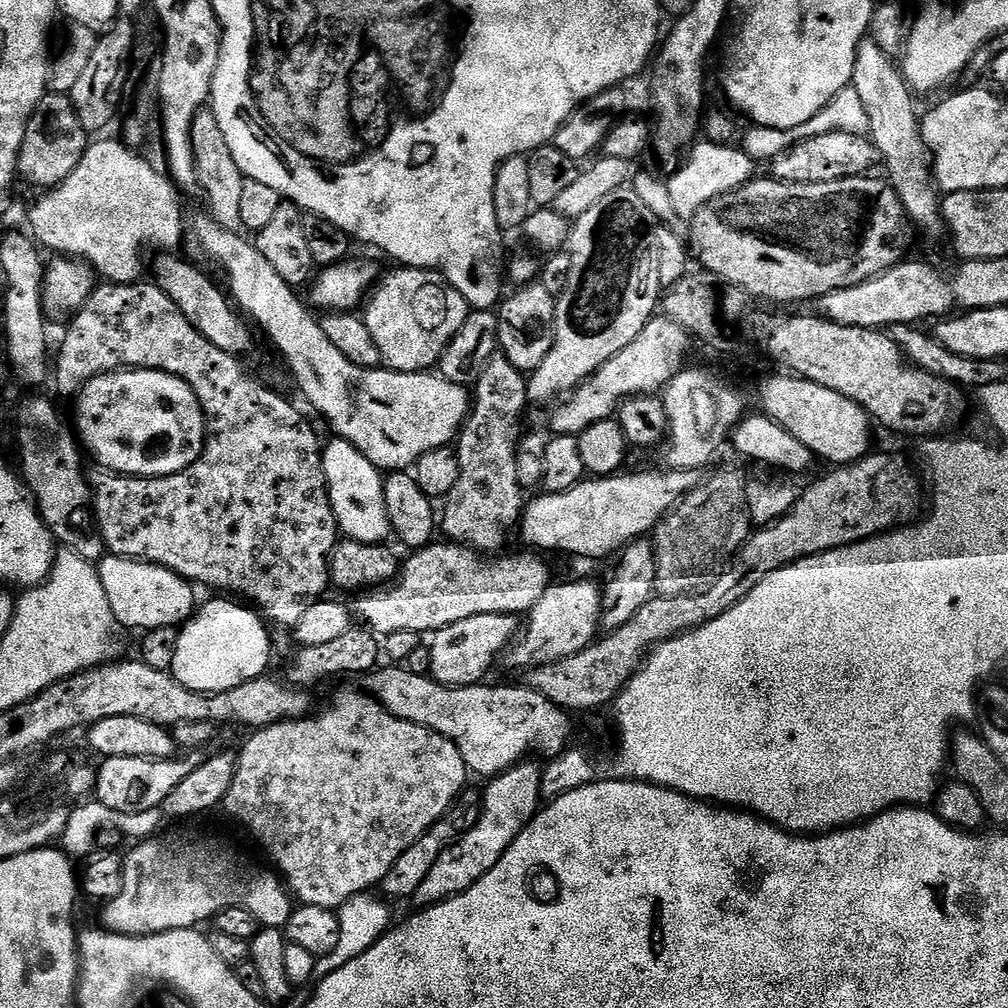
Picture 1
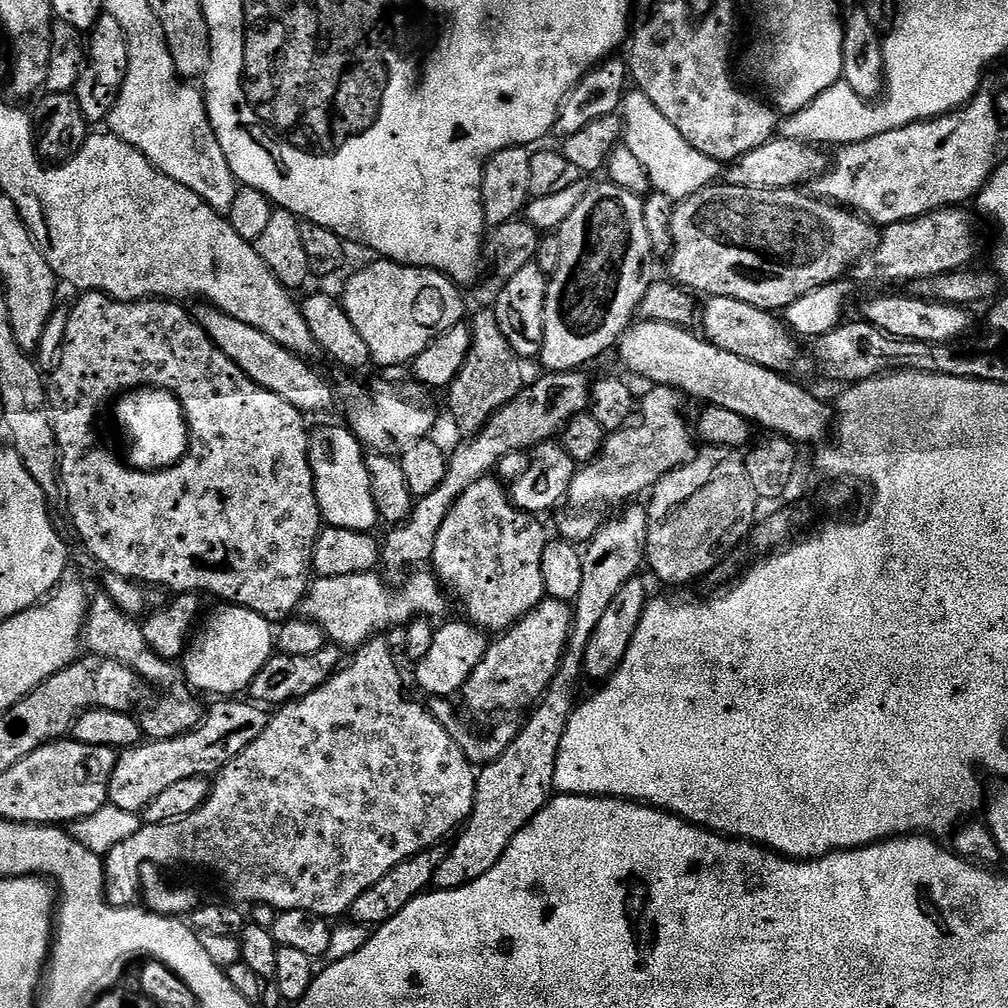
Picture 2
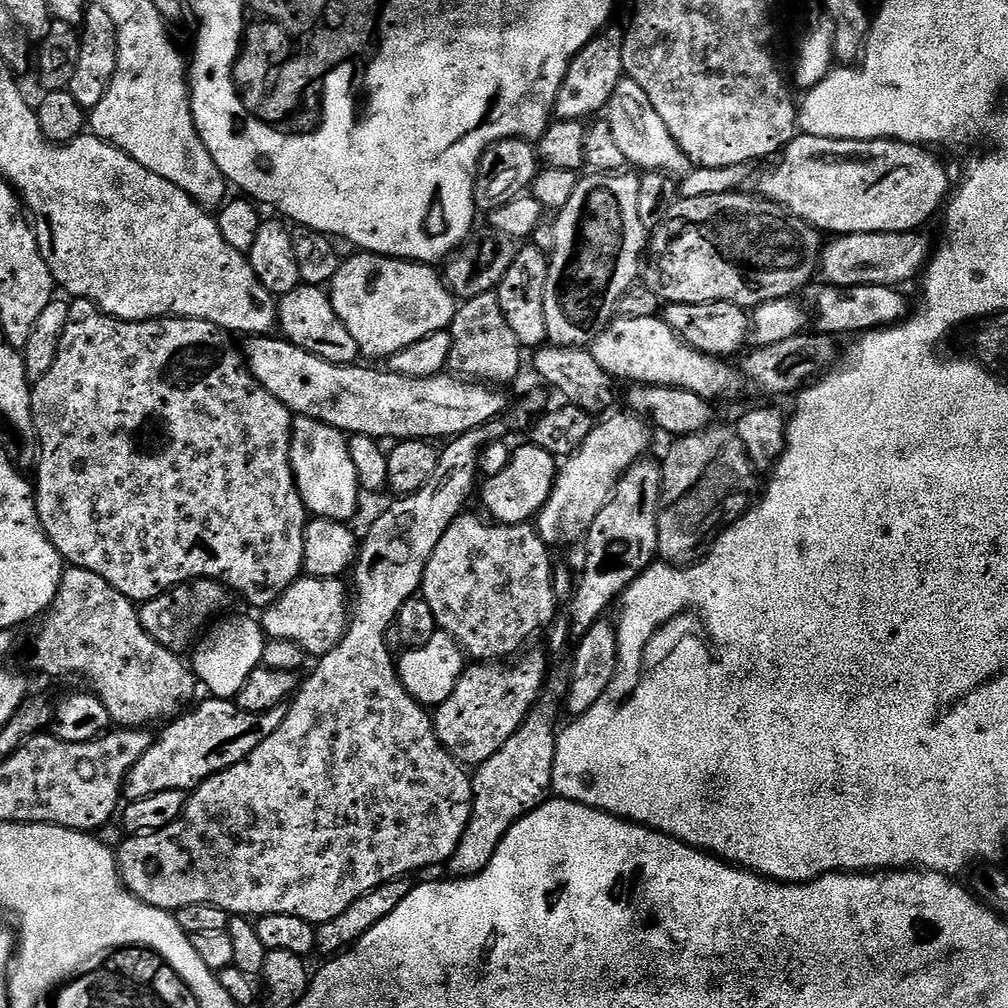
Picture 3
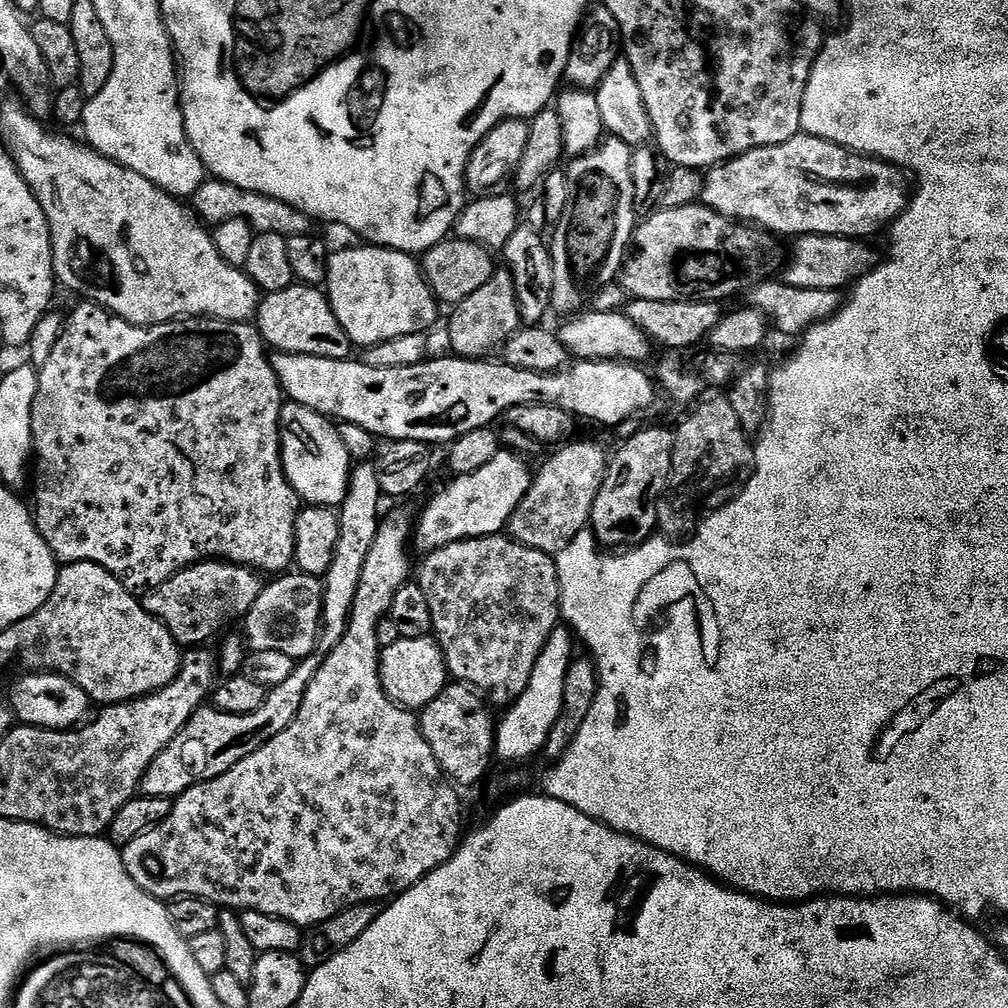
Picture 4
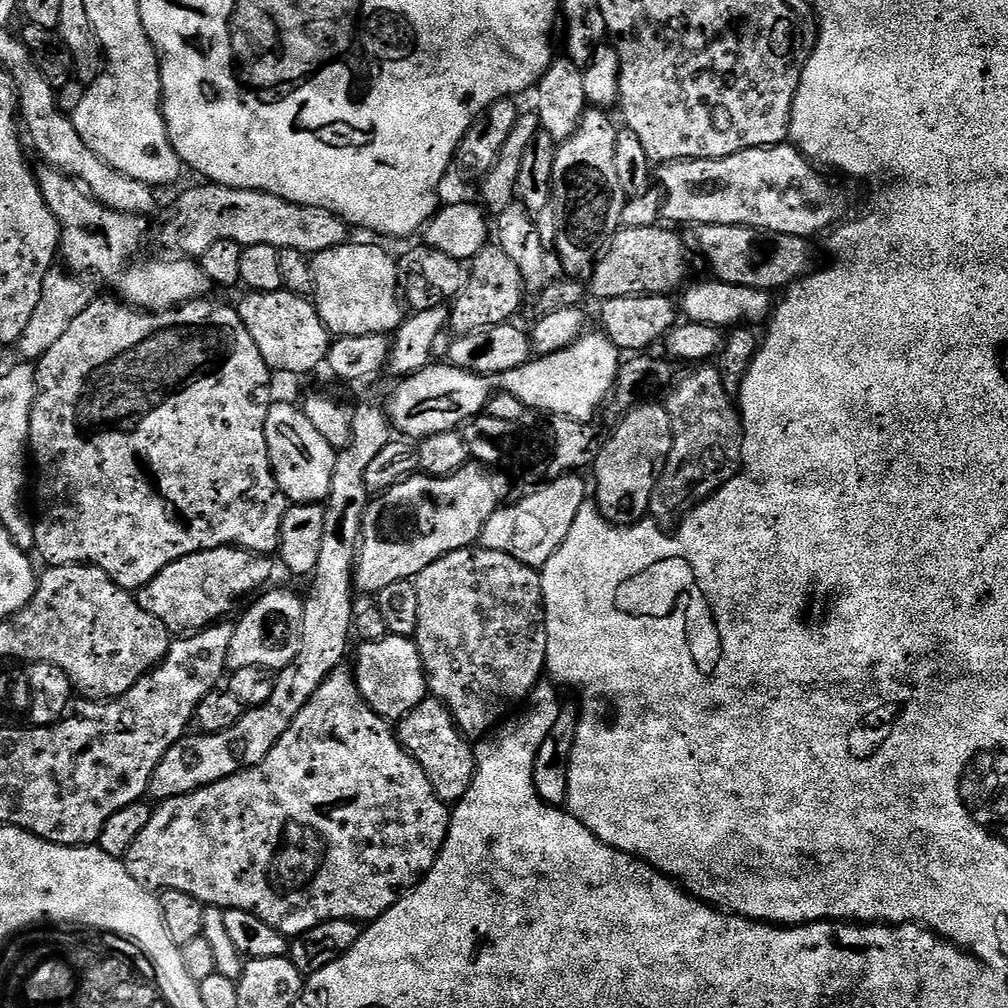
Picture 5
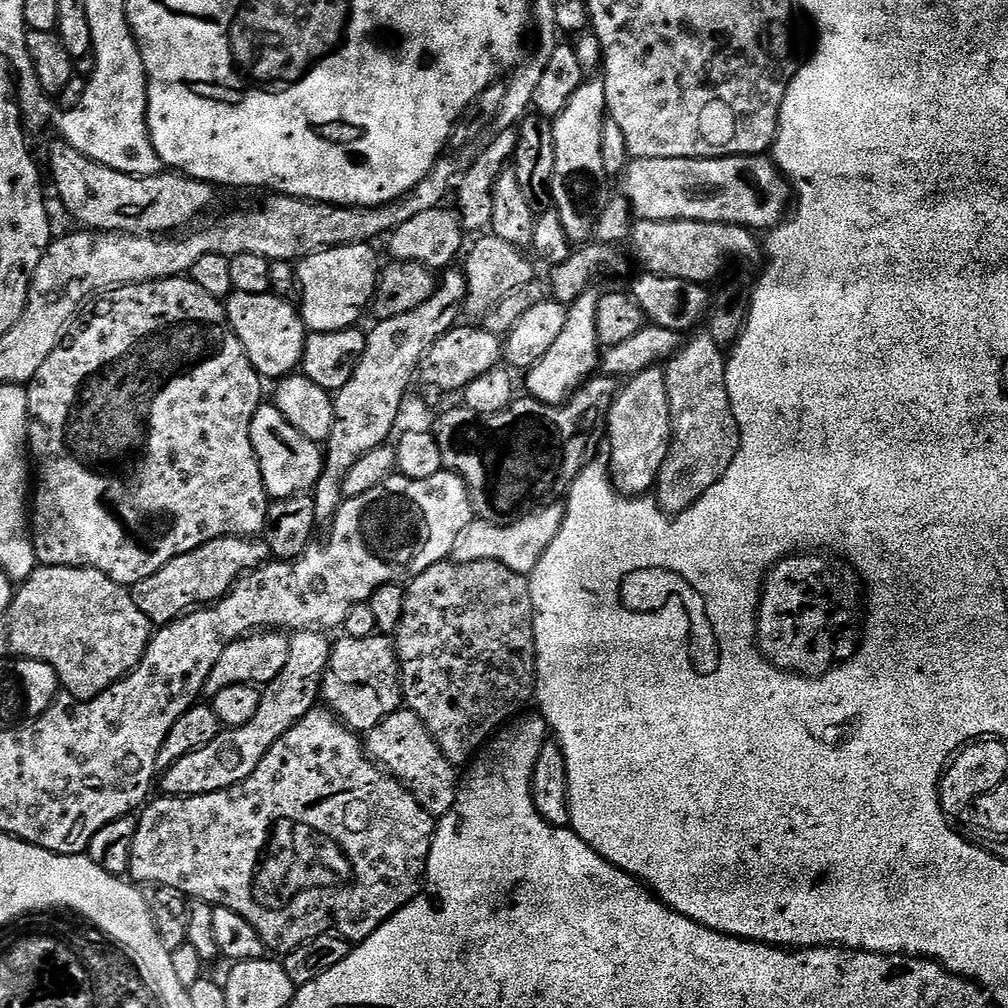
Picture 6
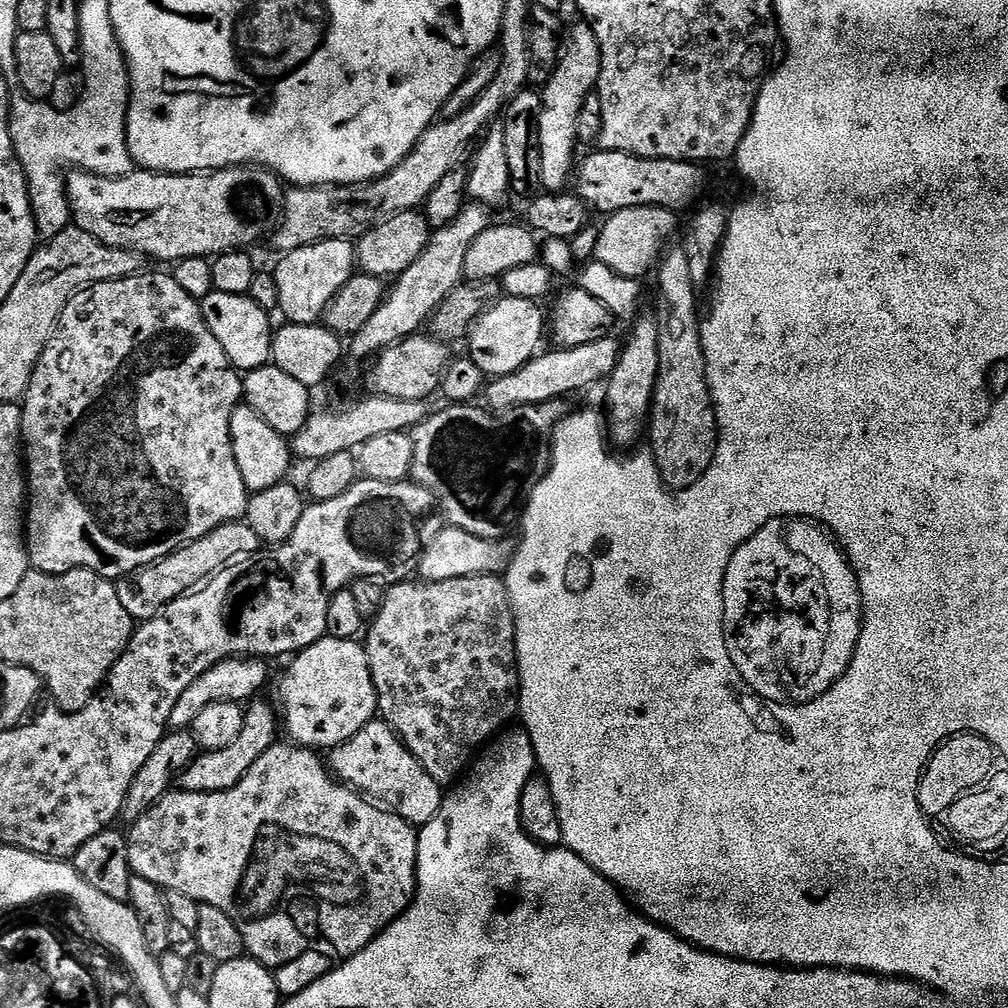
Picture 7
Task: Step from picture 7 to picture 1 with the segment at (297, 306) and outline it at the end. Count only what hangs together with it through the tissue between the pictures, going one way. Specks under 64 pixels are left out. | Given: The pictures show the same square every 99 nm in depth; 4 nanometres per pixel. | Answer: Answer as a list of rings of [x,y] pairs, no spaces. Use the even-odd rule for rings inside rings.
[[[403,266],[395,270],[397,272],[389,276],[387,273],[371,293],[362,312],[364,324],[370,330],[370,338],[374,338],[374,346],[378,346],[383,367],[393,372],[435,369],[454,334],[462,330],[469,306],[462,294],[458,294],[458,290],[454,290],[438,272]]]

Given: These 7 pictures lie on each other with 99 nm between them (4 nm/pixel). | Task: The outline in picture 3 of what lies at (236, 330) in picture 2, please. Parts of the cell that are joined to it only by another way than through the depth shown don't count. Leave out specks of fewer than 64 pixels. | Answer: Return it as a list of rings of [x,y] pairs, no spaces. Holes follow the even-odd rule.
[[[256,334],[249,340],[252,341],[242,348],[244,358],[248,361],[252,376],[267,392],[274,394],[274,398],[278,398],[278,402],[286,405],[289,412],[296,416],[308,416],[312,420],[329,424],[331,428],[337,428],[339,432],[345,434],[368,435],[375,438],[393,436],[391,439],[396,442],[401,440],[440,442],[503,417],[505,415],[503,412],[508,408],[507,398],[500,393],[503,391],[483,382],[461,378],[456,374],[410,378],[387,370],[379,372],[376,368],[331,364],[276,334]]]

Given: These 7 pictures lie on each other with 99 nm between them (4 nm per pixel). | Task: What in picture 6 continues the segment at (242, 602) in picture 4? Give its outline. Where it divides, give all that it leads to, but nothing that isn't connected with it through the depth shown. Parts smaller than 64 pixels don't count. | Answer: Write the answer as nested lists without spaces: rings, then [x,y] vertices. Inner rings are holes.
[[[223,536],[206,542],[162,566],[150,578],[131,585],[134,606],[152,621],[153,625],[163,626],[188,615],[189,612],[216,603],[236,585],[242,576],[247,576],[256,568],[269,563],[268,545],[260,538],[243,536]]]

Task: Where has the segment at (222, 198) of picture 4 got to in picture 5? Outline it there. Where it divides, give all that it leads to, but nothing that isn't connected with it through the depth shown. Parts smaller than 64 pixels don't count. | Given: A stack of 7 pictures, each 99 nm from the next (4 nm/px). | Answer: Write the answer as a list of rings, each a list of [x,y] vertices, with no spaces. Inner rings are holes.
[[[200,182],[197,188],[186,189],[173,202],[172,209],[165,214],[156,232],[156,240],[168,251],[165,253],[179,254],[184,258],[203,257],[204,252],[219,240],[230,240],[244,248],[274,246],[315,254],[349,243],[348,232],[349,225],[330,210],[286,202],[274,194],[258,190]]]

